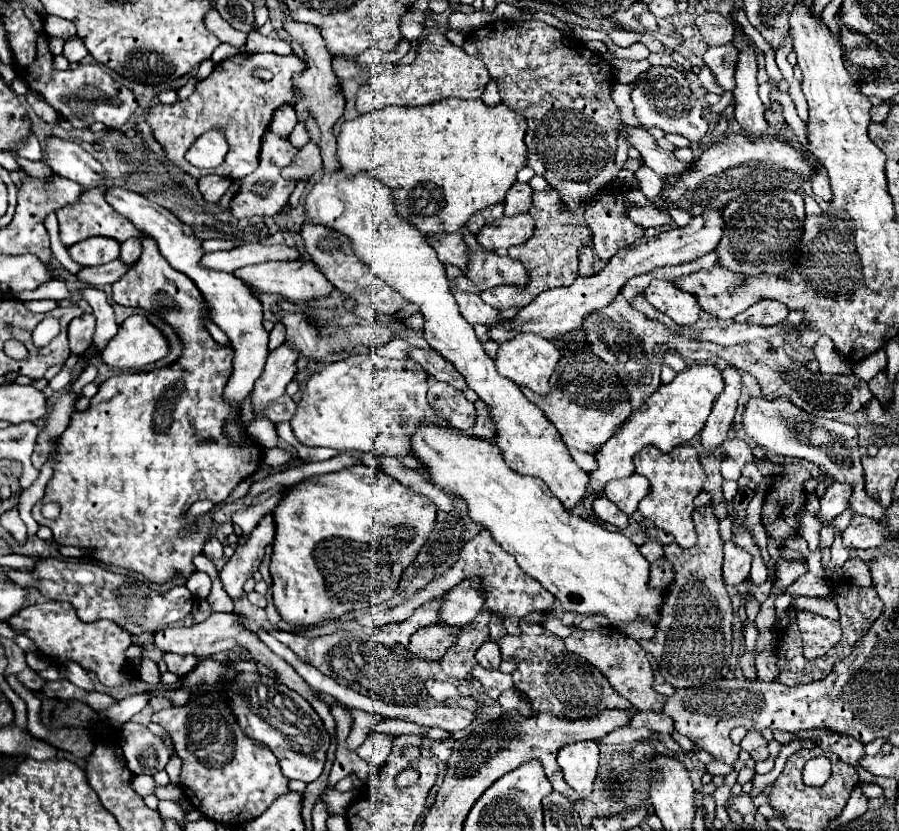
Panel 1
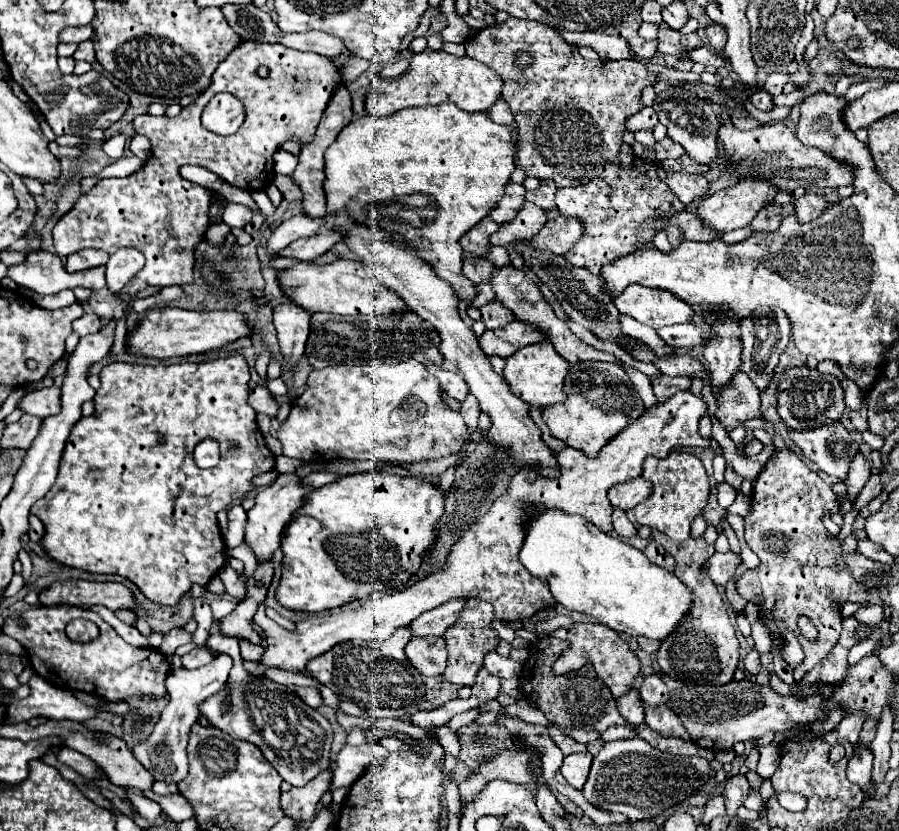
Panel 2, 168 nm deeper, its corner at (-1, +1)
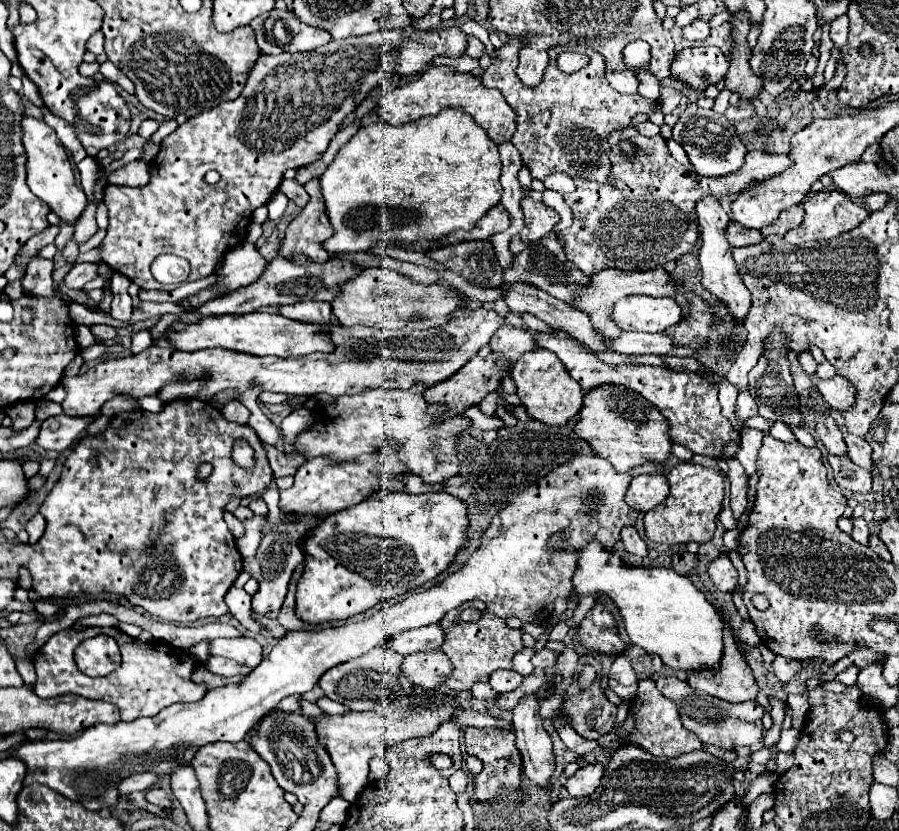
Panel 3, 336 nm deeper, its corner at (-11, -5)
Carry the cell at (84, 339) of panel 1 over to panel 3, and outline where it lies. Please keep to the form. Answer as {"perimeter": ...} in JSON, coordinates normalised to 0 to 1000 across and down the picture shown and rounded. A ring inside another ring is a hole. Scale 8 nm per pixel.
{"perimeter":[[[106,390],[101,392],[101,400],[110,407],[110,409],[126,409],[130,404],[130,397],[121,390]]]}

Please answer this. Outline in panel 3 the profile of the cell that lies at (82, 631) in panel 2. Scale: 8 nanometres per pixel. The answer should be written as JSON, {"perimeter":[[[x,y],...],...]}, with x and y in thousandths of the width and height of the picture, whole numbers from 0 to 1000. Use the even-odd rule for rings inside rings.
{"perimeter":[[[106,765],[86,777],[83,797],[86,804],[101,816],[119,813],[135,799],[132,777],[121,765]]]}

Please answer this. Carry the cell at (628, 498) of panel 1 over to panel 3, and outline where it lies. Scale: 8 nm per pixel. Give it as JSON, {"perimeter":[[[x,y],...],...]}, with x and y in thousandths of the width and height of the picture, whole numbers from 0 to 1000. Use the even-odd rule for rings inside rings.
{"perimeter":[[[731,566],[731,570],[715,570],[704,575],[704,580],[697,587],[695,604],[711,616],[722,616],[724,611],[733,609],[744,594],[744,582],[737,566]]]}

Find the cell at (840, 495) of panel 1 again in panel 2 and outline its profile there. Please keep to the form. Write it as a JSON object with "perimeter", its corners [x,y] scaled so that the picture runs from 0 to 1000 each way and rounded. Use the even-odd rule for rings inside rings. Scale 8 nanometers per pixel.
{"perimeter":[[[953,546],[947,556],[947,563],[944,563],[944,570],[942,570],[942,599],[944,602],[951,602],[956,597],[956,592],[960,590],[960,585],[964,582],[969,573],[969,558],[964,551],[960,551],[958,546]]]}

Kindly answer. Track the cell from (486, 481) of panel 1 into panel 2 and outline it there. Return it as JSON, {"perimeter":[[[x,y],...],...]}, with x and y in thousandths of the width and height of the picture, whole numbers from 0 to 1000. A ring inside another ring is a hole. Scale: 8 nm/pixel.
{"perimeter":[[[597,606],[586,609],[584,650],[577,664],[577,674],[591,693],[602,696],[611,703],[617,722],[631,734],[653,739],[664,748],[675,751],[677,756],[684,756],[686,761],[693,761],[697,765],[740,770],[742,763],[751,758],[760,739],[769,732],[769,712],[755,700],[751,691],[724,679],[713,662],[700,657],[689,647],[680,647],[648,621],[635,621],[622,611],[602,611]]]}

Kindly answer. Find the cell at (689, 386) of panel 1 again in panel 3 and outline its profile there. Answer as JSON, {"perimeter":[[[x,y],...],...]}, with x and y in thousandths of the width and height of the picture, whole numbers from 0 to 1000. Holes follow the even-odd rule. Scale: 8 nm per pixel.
{"perimeter":[[[669,549],[635,551],[635,556],[584,587],[548,621],[535,659],[526,664],[511,688],[497,693],[491,703],[457,715],[402,748],[384,748],[382,753],[353,761],[319,761],[275,816],[264,823],[230,830],[221,845],[192,847],[170,864],[108,871],[77,890],[30,893],[17,905],[30,919],[28,946],[37,941],[50,943],[103,977],[126,972],[132,963],[130,946],[143,931],[190,931],[197,922],[210,919],[228,895],[268,893],[281,871],[299,859],[315,840],[346,830],[366,804],[424,777],[442,761],[484,751],[495,736],[522,722],[537,722],[560,746],[573,741],[580,748],[597,748],[600,739],[611,741],[617,720],[631,720],[637,710],[635,693],[642,684],[642,662],[648,662],[655,652],[669,652],[680,664],[682,655],[689,652],[691,635],[706,633],[711,616],[695,616],[695,590],[706,573],[729,568],[731,563],[731,558],[715,558],[691,570]],[[620,640],[626,640],[628,647],[628,657],[622,664],[611,659],[611,647]]]}

